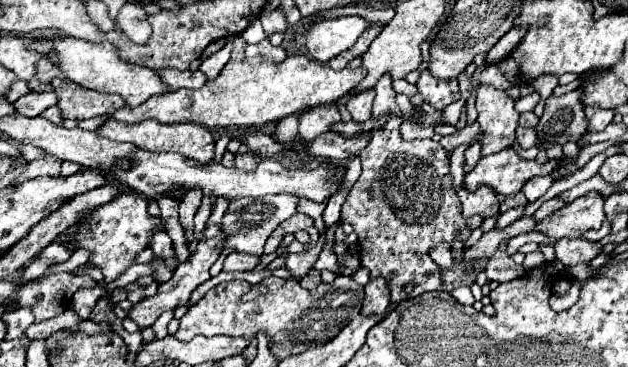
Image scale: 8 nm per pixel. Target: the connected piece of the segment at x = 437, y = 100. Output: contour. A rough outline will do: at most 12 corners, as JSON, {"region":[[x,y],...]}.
{"region":[[435,79],[417,81],[423,99],[443,109],[459,99],[457,79]]}

